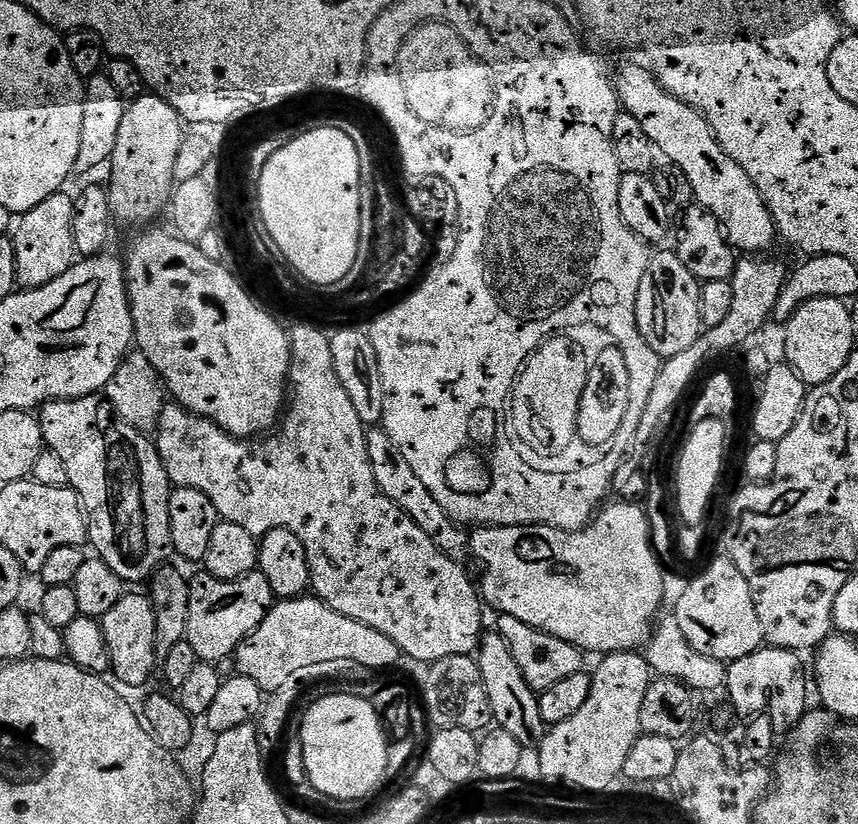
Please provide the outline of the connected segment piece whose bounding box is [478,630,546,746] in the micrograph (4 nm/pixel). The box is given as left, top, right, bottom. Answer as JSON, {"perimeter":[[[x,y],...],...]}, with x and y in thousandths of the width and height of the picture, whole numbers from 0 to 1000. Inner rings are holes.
{"perimeter":[[[577,765],[565,766],[559,774],[557,805],[562,813],[562,829],[566,833],[566,847],[571,852],[577,882],[590,886],[590,891],[604,896],[608,904],[628,904],[636,887],[632,867],[627,867],[629,846],[613,828],[613,823],[608,823],[608,813],[604,803],[599,803],[599,794],[594,794],[590,774],[585,774]]]}

